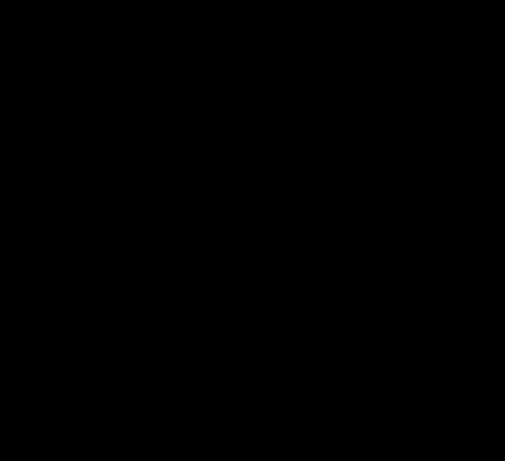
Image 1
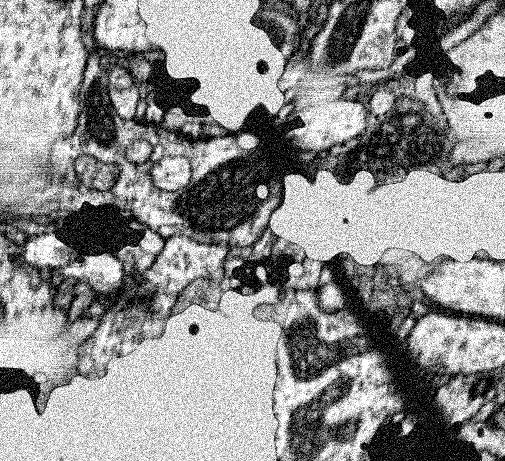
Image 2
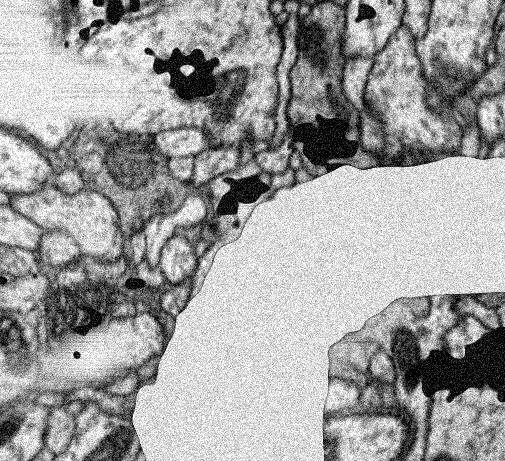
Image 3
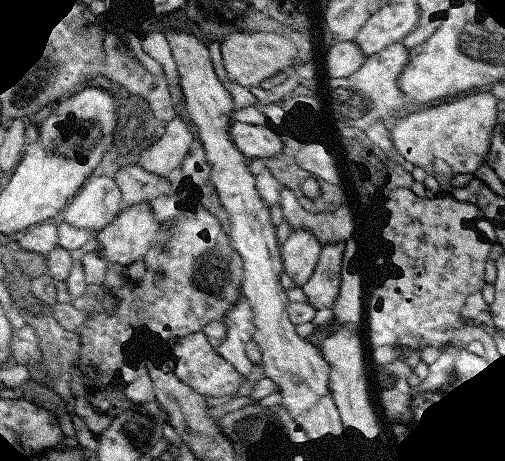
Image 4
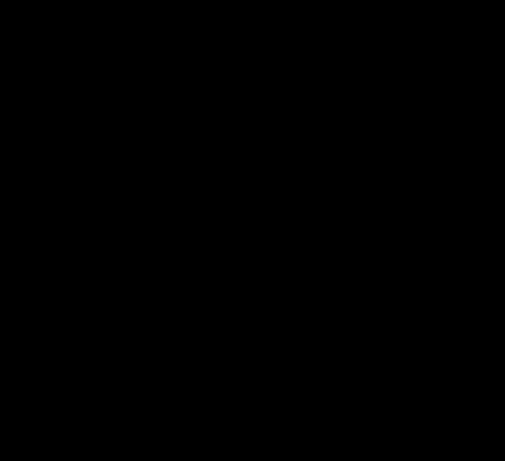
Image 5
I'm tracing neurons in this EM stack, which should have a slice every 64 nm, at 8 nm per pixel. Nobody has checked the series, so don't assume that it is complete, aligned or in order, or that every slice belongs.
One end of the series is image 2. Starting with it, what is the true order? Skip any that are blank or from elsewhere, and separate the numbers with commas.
2, 3, 4

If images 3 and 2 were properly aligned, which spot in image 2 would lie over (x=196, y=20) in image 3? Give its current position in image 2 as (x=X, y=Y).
(x=365, y=415)

